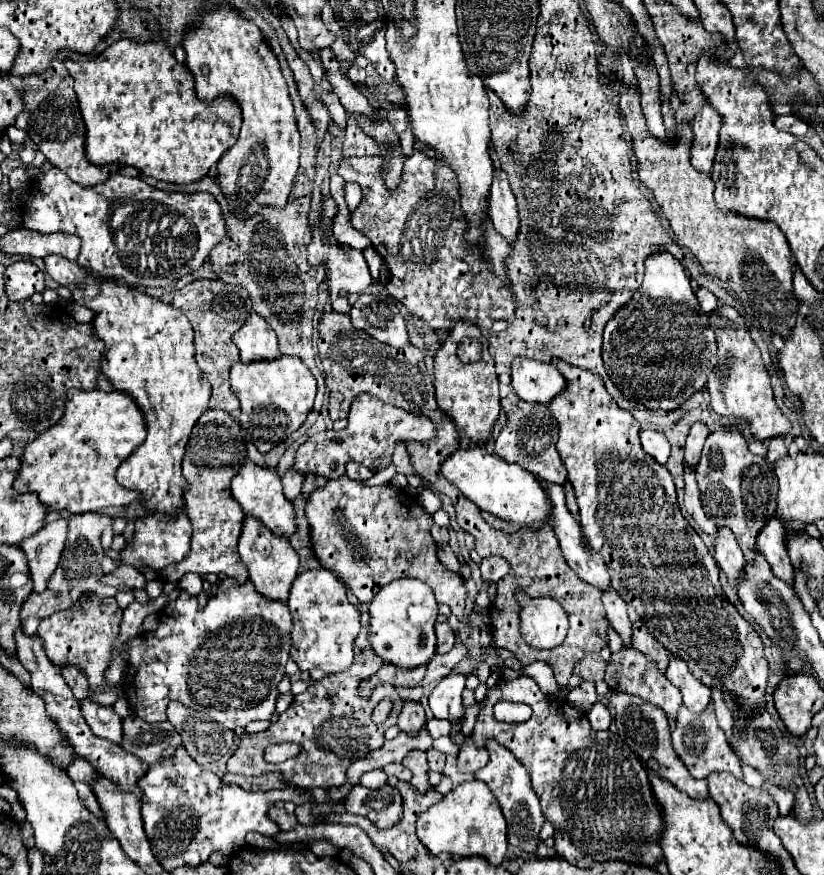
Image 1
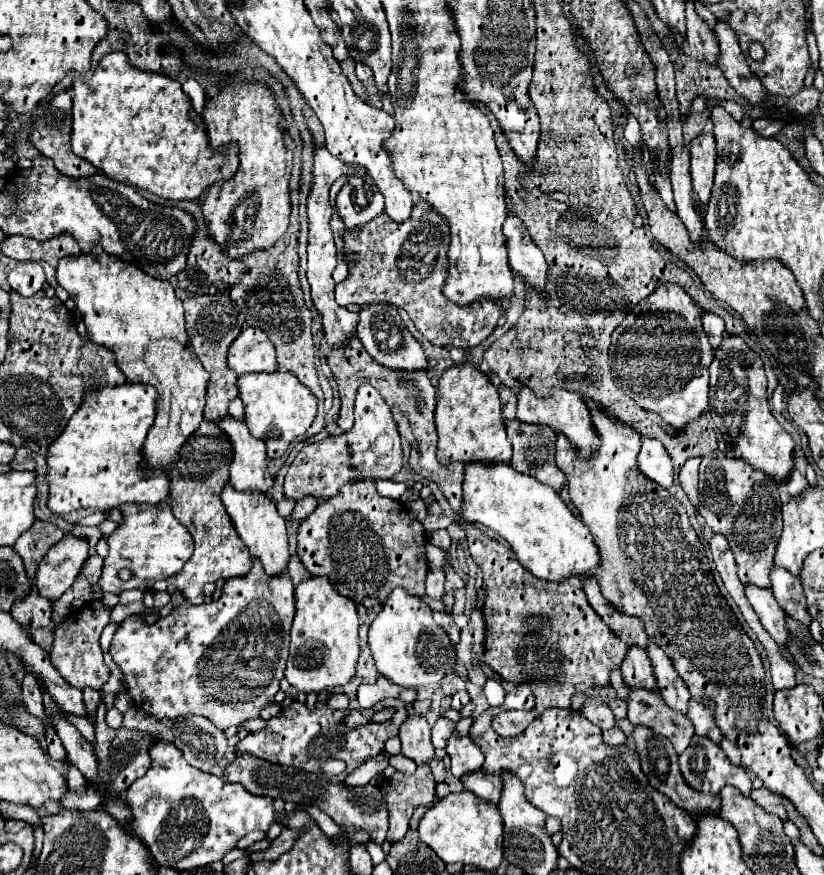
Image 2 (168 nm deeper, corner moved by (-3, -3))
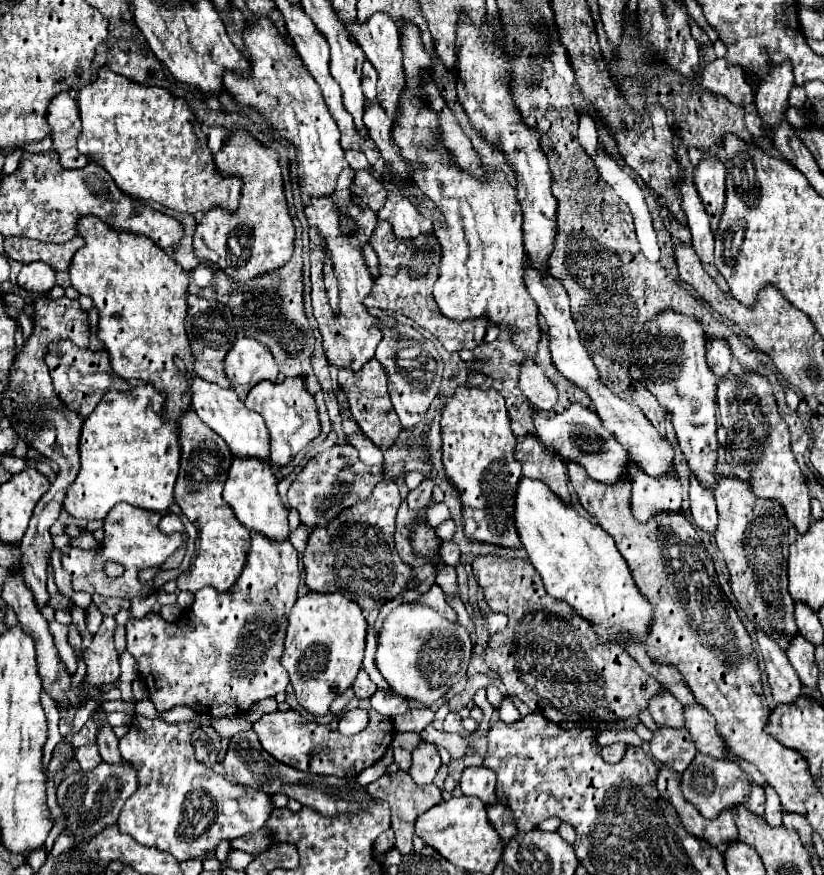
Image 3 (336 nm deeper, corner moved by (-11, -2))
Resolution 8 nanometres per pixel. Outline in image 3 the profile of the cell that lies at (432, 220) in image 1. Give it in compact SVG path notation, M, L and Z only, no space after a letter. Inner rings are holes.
M379 221L369 243L379 257L379 277L375 279L371 293L363 299L365 307L379 307L403 313L405 317L413 319L419 327L427 329L433 337L437 337L447 351L475 349L485 339L489 327L487 317L475 317L461 323L451 321L441 313L441 309L433 299L433 285L435 279L439 277L439 263L441 263L441 245L437 243L437 237L433 233L425 233L419 235L417 239L405 241L393 235L389 223Z

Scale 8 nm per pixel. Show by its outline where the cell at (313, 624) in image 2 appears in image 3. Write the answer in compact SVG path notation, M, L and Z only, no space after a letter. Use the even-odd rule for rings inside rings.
M305 593L297 599L285 637L281 665L289 671L297 701L311 715L325 715L331 701L353 685L365 651L367 621L361 607L339 593Z

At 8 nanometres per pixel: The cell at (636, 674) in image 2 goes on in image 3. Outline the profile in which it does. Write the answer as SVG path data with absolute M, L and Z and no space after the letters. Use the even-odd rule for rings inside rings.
M661 687L659 695L651 697L649 711L653 721L661 727L683 727L683 707L665 687Z

